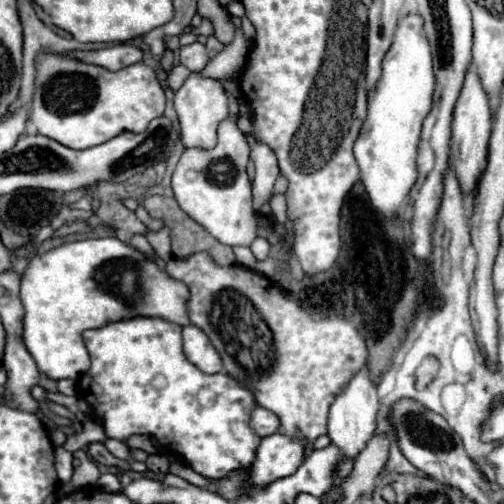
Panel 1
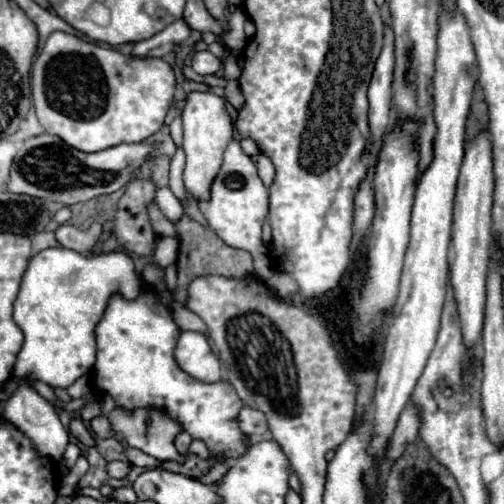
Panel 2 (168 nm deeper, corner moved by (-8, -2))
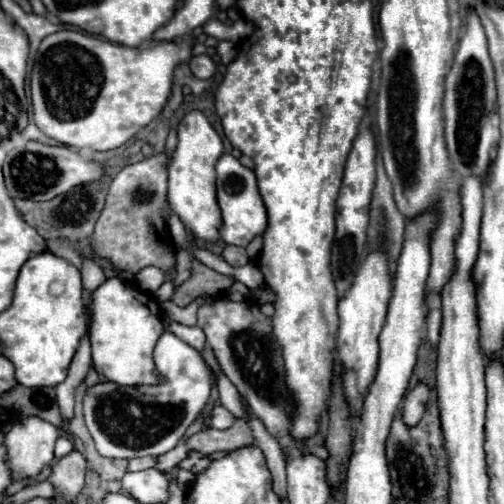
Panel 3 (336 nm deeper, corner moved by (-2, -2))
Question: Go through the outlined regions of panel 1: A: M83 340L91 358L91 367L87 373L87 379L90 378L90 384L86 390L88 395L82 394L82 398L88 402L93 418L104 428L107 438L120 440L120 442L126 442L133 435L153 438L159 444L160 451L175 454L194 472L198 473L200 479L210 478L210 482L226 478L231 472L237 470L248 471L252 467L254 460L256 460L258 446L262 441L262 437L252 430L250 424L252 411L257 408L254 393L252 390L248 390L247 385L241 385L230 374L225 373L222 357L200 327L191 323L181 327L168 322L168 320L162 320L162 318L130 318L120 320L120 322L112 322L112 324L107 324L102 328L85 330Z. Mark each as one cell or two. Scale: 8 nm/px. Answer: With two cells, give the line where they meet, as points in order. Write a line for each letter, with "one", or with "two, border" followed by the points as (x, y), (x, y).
A: two, border (182, 327), (183, 353), (206, 373), (224, 371)

